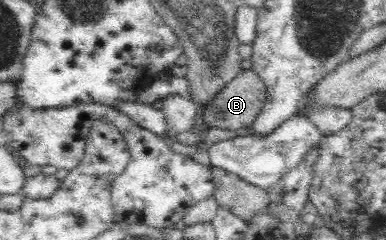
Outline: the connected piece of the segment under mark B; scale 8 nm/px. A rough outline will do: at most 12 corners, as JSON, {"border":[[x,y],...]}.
{"border":[[244,69],[208,104],[204,121],[230,131],[250,127],[266,96]]}

